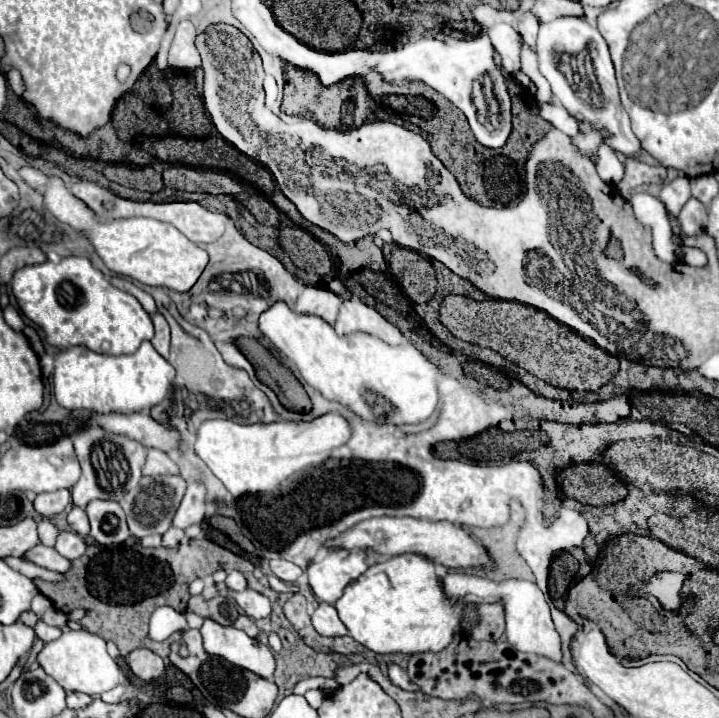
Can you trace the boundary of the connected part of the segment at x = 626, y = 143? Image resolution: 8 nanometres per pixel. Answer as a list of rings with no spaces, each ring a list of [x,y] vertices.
[[[561,17],[541,25],[537,39],[537,59],[539,71],[553,87],[553,95],[573,117],[579,121],[589,121],[595,131],[603,133],[609,147],[625,155],[635,155],[641,149],[639,139],[631,131],[629,115],[619,101],[609,47],[593,25],[579,17]]]

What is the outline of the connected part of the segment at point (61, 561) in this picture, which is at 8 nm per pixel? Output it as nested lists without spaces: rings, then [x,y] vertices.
[[[45,545],[33,547],[33,551],[29,551],[29,555],[25,555],[25,559],[35,565],[41,565],[41,567],[47,567],[53,571],[61,571],[61,573],[67,573],[71,569],[69,559],[59,555],[53,547],[45,547]]]

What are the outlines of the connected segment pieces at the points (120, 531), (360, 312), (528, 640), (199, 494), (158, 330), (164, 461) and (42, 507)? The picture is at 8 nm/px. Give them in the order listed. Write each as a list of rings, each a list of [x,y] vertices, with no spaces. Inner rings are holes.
[[[93,499],[87,503],[85,513],[91,523],[91,537],[99,545],[117,545],[131,535],[125,523],[125,513],[117,501]]]
[[[355,297],[343,301],[335,323],[335,331],[339,335],[363,331],[379,337],[387,345],[399,345],[403,341],[401,331],[393,323],[389,323],[379,311],[375,311],[373,307],[365,305],[361,299],[355,299]]]
[[[451,571],[451,573],[447,573],[443,577],[443,589],[451,599],[461,599],[465,595],[473,595],[473,597],[477,597],[481,601],[485,601],[485,599],[503,601],[505,619],[507,619],[505,637],[507,637],[509,643],[513,643],[513,647],[517,647],[519,651],[525,651],[525,653],[533,653],[533,655],[541,655],[541,657],[553,659],[553,661],[561,661],[563,659],[561,635],[557,633],[555,623],[551,619],[549,601],[545,599],[545,595],[537,587],[537,583],[517,581],[517,579],[505,579],[501,583],[493,583],[493,581],[483,579],[483,577],[473,577],[473,575]]]
[[[199,481],[189,483],[185,497],[173,517],[173,525],[187,529],[193,523],[201,523],[205,519],[205,485]]]
[[[161,313],[153,315],[153,325],[155,325],[155,337],[151,339],[153,347],[167,359],[169,357],[169,347],[171,347],[171,329],[169,323]]]
[[[149,449],[143,475],[177,475],[179,467],[177,463],[161,449]]]
[[[59,489],[59,491],[51,491],[51,493],[41,493],[37,495],[37,499],[33,501],[35,511],[47,519],[59,515],[61,511],[67,509],[67,505],[71,503],[71,493],[69,489]]]

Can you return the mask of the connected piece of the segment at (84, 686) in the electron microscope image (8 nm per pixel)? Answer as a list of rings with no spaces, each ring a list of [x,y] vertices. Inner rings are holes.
[[[65,629],[59,639],[43,645],[43,649],[37,655],[37,663],[65,691],[81,691],[81,693],[87,693],[91,697],[113,689],[123,679],[123,671],[109,657],[109,653],[105,649],[105,639],[101,639],[99,635],[93,635],[89,631]]]

